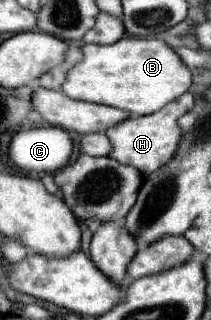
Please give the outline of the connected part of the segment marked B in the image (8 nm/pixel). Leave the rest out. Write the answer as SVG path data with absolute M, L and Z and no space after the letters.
M122 38L110 46L84 44L82 54L82 62L68 70L62 92L74 100L114 106L134 116L156 112L166 106L166 102L182 96L192 82L190 70L164 40Z

